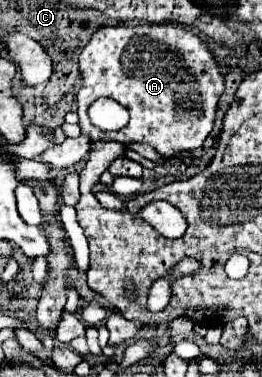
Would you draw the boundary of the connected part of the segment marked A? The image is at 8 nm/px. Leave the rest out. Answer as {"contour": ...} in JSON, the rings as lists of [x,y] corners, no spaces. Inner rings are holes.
{"contour":[[[146,23],[136,27],[122,27],[122,25],[100,27],[80,53],[80,75],[82,75],[82,87],[78,89],[78,95],[76,95],[80,127],[96,127],[88,117],[88,107],[100,97],[110,97],[130,111],[130,121],[124,129],[116,133],[116,141],[148,143],[164,157],[172,157],[176,151],[192,151],[202,147],[204,139],[212,131],[218,99],[224,93],[224,75],[208,43],[204,43],[204,39],[196,35],[194,31],[188,31],[172,23],[160,23],[160,25]],[[184,89],[192,101],[190,103],[192,107],[186,107],[186,109],[182,109],[176,103],[176,95],[182,93]]]}

